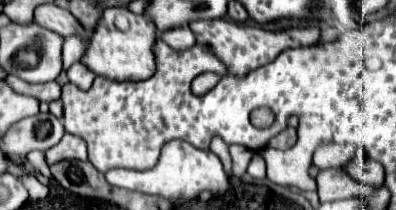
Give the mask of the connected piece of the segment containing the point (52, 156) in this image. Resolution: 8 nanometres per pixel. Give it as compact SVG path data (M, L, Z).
M64 134L64 138L52 146L50 150L44 152L44 158L48 162L48 166L60 162L60 160L86 160L86 144L82 142L82 138L76 138L72 134Z

